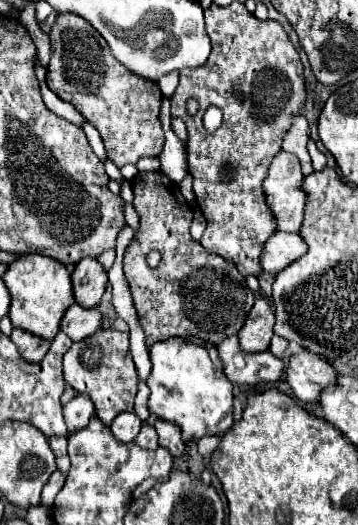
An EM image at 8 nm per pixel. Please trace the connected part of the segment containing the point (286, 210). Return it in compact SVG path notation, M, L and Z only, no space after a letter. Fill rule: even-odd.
M280 151L272 159L262 189L266 189L266 201L270 211L274 211L274 219L278 219L278 231L298 233L302 227L306 205L306 195L300 187L302 179L296 155Z

